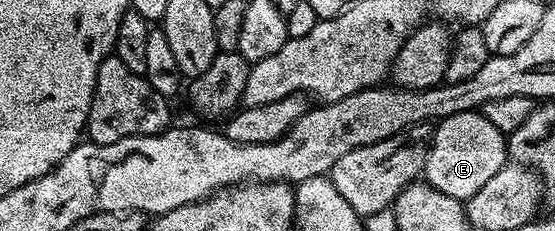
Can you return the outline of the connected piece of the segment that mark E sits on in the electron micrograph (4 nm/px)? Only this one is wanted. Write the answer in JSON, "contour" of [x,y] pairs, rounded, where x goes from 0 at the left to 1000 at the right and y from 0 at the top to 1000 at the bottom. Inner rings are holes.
{"contour":[[[859,476],[827,485],[786,532],[766,675],[764,784],[814,857],[841,866],[914,710],[914,597]]]}

